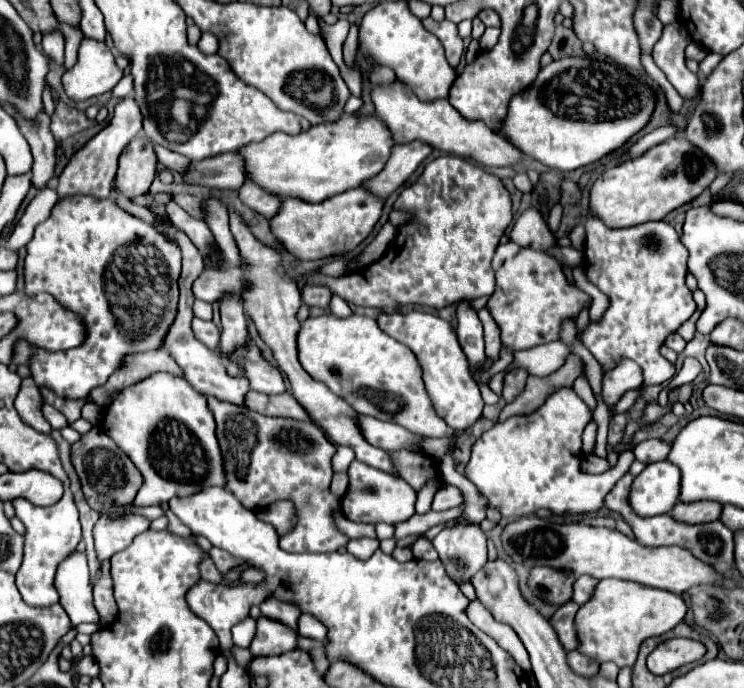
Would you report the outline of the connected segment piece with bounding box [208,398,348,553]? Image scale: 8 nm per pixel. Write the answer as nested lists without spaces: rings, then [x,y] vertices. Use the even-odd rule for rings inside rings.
[[[208,398],[208,408],[212,410],[218,424],[218,440],[224,456],[224,468],[228,478],[228,490],[246,506],[248,510],[258,510],[260,506],[274,504],[278,500],[292,500],[296,508],[297,522],[293,530],[279,540],[282,550],[290,553],[334,552],[340,546],[346,546],[348,538],[334,528],[332,512],[338,510],[338,498],[330,492],[332,466],[330,460],[336,452],[334,444],[314,422],[298,422],[286,418],[262,416],[246,406],[222,404],[220,400]]]

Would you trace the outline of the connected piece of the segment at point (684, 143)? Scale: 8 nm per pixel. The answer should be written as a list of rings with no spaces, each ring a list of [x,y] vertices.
[[[670,138],[670,140],[650,148],[642,156],[628,160],[628,162],[614,166],[614,168],[606,170],[604,174],[600,174],[590,188],[590,214],[598,216],[608,228],[628,228],[628,226],[638,226],[638,224],[650,222],[650,220],[662,220],[668,212],[690,202],[704,188],[708,188],[712,184],[712,180],[716,178],[716,174],[718,172],[714,170],[714,164],[710,164],[710,160],[706,160],[706,156],[702,156],[702,152],[698,152],[698,148],[690,146],[688,140]]]

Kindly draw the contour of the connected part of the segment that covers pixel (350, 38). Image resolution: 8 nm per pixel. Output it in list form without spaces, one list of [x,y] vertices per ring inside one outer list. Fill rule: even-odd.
[[[352,24],[350,26],[347,38],[343,44],[344,61],[350,67],[355,66],[354,60],[355,60],[356,50],[358,46],[358,32],[359,32],[358,26]]]

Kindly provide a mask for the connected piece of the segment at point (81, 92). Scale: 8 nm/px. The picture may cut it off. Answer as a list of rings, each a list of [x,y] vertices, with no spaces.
[[[84,38],[78,50],[78,62],[62,76],[64,90],[72,100],[86,100],[112,90],[122,78],[108,46],[94,38]]]

